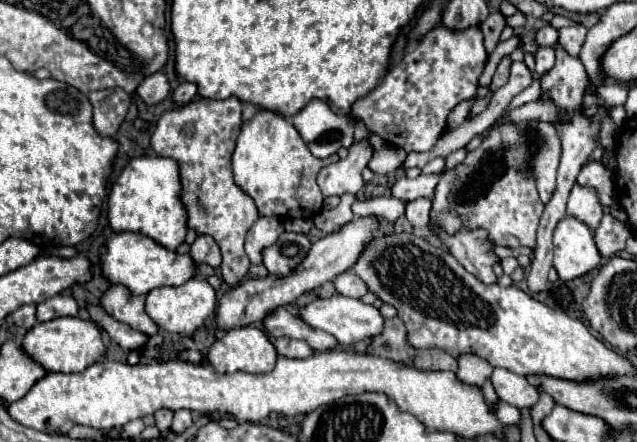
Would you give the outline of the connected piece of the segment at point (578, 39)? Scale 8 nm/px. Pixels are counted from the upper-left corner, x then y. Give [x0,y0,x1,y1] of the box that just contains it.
[557,24,587,56]

